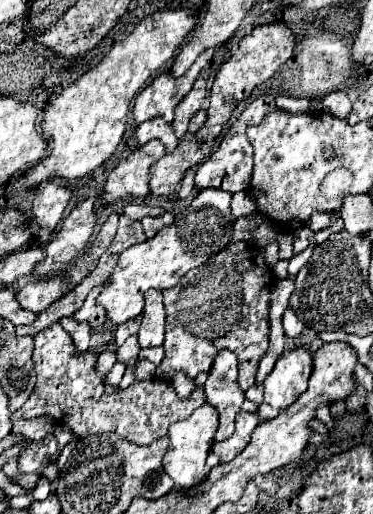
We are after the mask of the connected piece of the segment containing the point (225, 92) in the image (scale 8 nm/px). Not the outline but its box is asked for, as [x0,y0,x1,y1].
[197,22,295,140]

